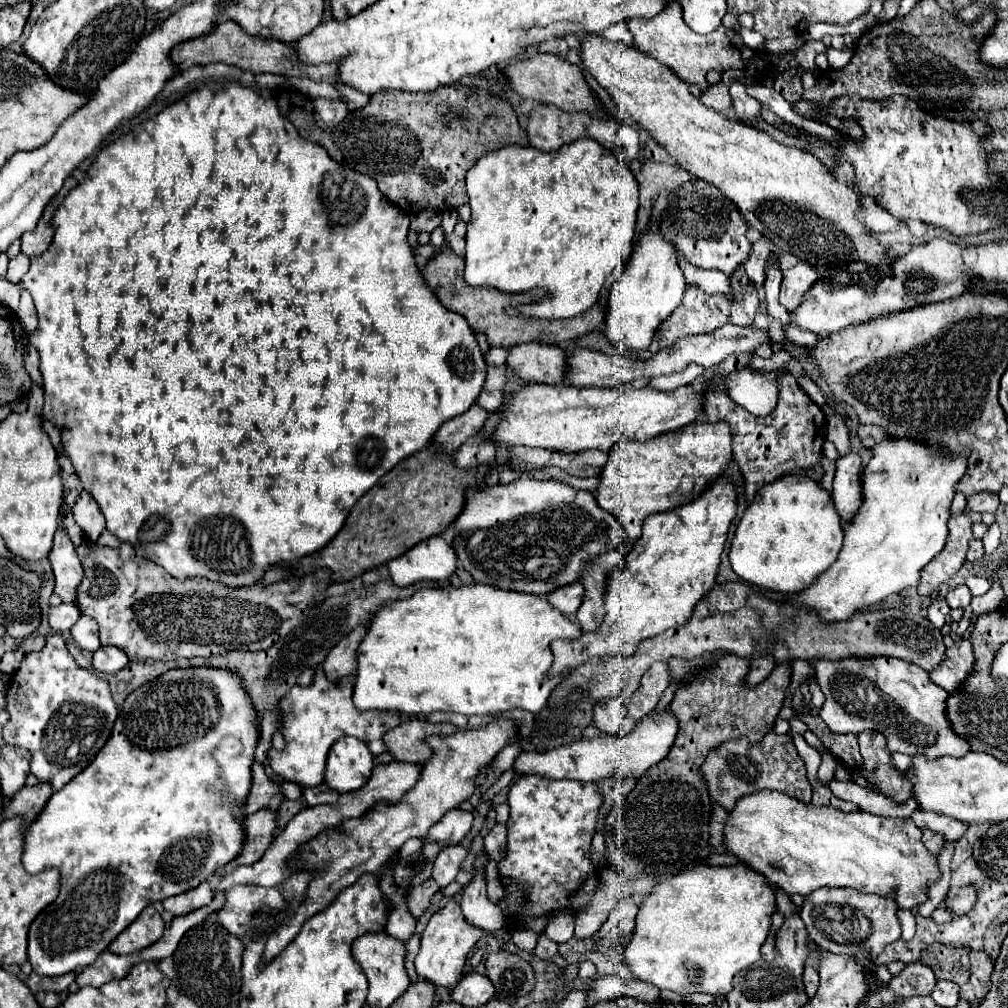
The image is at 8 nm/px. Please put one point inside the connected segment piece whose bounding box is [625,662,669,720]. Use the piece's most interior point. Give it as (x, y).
(656, 679)

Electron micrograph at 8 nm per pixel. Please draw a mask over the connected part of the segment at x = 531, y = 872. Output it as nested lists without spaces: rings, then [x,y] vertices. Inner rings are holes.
[[[521,776],[509,790],[511,818],[507,822],[507,856],[499,864],[505,878],[515,878],[527,890],[523,918],[555,910],[579,910],[597,890],[597,872],[587,852],[597,824],[601,796],[593,782],[545,780]]]

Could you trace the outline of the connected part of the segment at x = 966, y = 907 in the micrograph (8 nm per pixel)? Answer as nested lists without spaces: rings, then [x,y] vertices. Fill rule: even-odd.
[[[969,884],[969,886],[951,886],[951,890],[947,894],[947,900],[945,900],[947,908],[957,916],[967,914],[975,906],[975,902],[977,902],[977,888],[973,884]]]

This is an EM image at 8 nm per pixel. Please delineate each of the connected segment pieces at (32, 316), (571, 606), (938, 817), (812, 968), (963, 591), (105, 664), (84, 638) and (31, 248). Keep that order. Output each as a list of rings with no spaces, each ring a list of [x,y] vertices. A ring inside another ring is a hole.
[[[27,292],[21,294],[21,304],[19,304],[17,316],[19,316],[19,322],[23,324],[25,330],[35,330],[37,328],[37,310],[31,302],[31,294],[27,294]]]
[[[573,582],[573,584],[567,584],[567,586],[561,586],[561,588],[555,588],[553,592],[549,592],[547,596],[547,602],[559,610],[561,614],[565,616],[573,623],[578,624],[576,613],[579,608],[579,602],[583,598],[583,586],[579,582]]]
[[[917,810],[911,814],[913,822],[919,826],[919,828],[929,828],[929,830],[935,830],[939,834],[943,834],[949,842],[955,842],[959,840],[965,830],[969,828],[967,822],[959,822],[955,818],[947,818],[943,814],[937,814],[937,812],[923,812],[923,810]]]
[[[807,964],[805,970],[803,970],[803,982],[805,982],[805,990],[807,990],[807,996],[813,998],[817,986],[819,986],[819,974],[817,974],[817,966],[815,964]]]
[[[957,586],[955,590],[951,590],[947,596],[945,596],[945,600],[947,600],[947,604],[949,604],[949,608],[951,610],[955,610],[955,608],[969,608],[969,604],[971,604],[971,592],[969,592],[969,588],[967,586]]]
[[[101,646],[93,654],[93,668],[99,672],[119,672],[123,666],[127,666],[129,658],[123,654],[123,650],[115,646]]]
[[[81,616],[77,620],[77,624],[71,628],[71,636],[73,640],[83,648],[83,650],[91,650],[95,652],[101,644],[99,644],[99,632],[97,632],[97,622],[89,616]]]
[[[69,176],[69,178],[67,178],[67,182],[65,182],[63,188],[59,190],[59,194],[55,194],[55,198],[51,198],[51,202],[47,204],[47,210],[43,210],[43,218],[39,220],[37,228],[21,236],[21,242],[23,242],[23,244],[21,244],[21,252],[25,252],[27,256],[33,256],[33,254],[41,254],[41,252],[45,252],[45,250],[49,248],[49,244],[51,244],[51,240],[53,240],[53,234],[55,234],[55,226],[53,226],[51,220],[53,220],[57,208],[61,206],[63,198],[67,196],[67,192],[69,192],[71,188],[75,188],[77,184],[79,184],[79,182],[77,182],[75,176]]]

